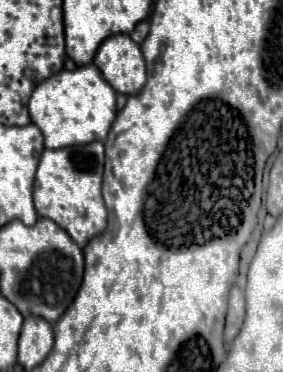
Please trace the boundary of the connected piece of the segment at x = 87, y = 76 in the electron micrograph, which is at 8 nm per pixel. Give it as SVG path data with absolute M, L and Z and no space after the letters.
M95 64L77 70L61 70L43 80L33 90L29 100L29 114L33 124L37 124L43 132L45 148L65 148L105 140L109 134L109 126L117 116L115 92L105 82Z

